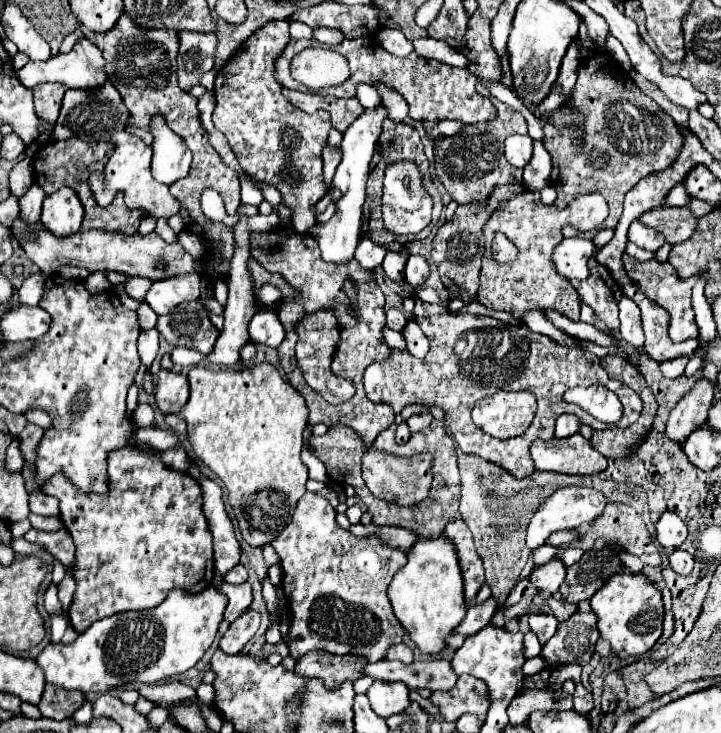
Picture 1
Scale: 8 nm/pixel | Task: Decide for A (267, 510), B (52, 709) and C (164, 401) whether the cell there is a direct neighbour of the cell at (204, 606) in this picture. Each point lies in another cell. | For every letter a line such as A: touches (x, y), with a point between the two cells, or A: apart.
A: apart
B: touches (64, 689)
C: apart

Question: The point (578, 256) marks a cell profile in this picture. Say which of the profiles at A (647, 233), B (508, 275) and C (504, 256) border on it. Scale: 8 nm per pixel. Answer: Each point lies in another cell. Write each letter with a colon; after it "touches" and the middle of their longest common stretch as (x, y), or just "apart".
A: apart
B: touches (553, 262)
C: apart

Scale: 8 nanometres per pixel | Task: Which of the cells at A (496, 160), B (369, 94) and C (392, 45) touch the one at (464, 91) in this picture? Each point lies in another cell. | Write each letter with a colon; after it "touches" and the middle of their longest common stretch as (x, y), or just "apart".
A: touches (486, 120)
B: touches (358, 85)
C: touches (390, 52)

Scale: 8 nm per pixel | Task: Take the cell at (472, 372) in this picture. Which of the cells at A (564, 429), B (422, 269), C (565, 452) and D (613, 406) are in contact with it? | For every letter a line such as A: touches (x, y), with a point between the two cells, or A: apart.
A: touches (563, 414)
B: apart
C: touches (532, 445)
D: touches (577, 404)

